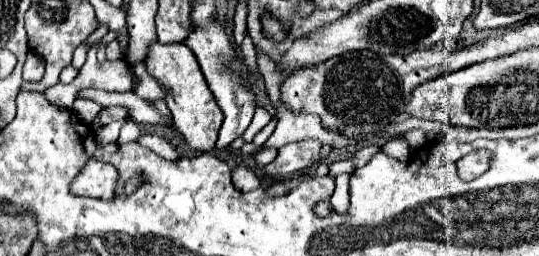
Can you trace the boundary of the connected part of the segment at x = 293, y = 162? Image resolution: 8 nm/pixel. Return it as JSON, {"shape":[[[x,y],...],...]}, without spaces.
{"shape":[[[315,139],[289,143],[279,149],[279,155],[273,163],[263,167],[263,173],[269,177],[275,177],[275,179],[291,177],[295,173],[309,169],[313,163],[321,161],[319,151],[321,151],[321,143]]]}

